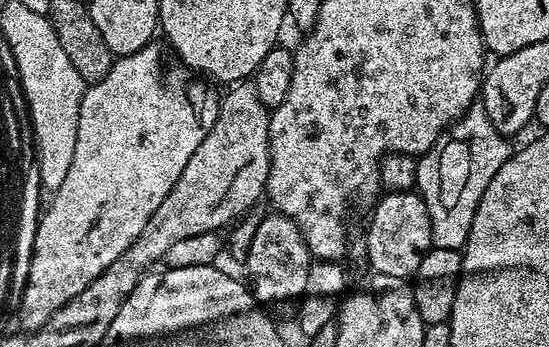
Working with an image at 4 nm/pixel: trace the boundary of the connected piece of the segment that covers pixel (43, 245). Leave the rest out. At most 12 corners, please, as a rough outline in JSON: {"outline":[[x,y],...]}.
{"outline":[[156,44],[85,89],[25,331],[138,240],[218,120]]}

